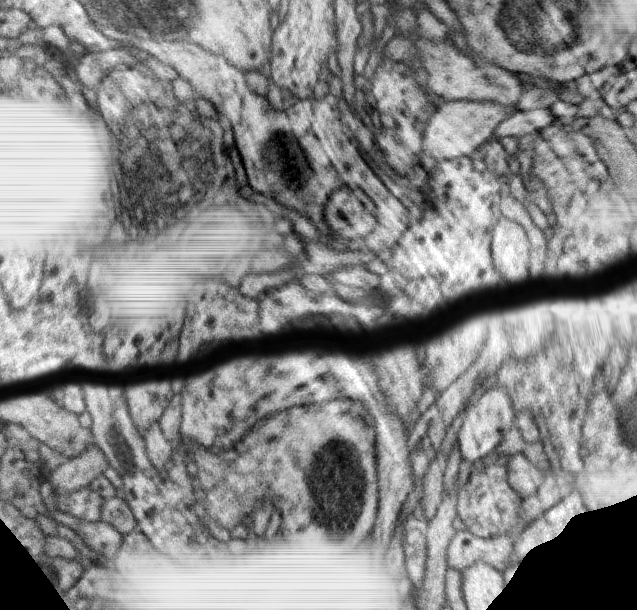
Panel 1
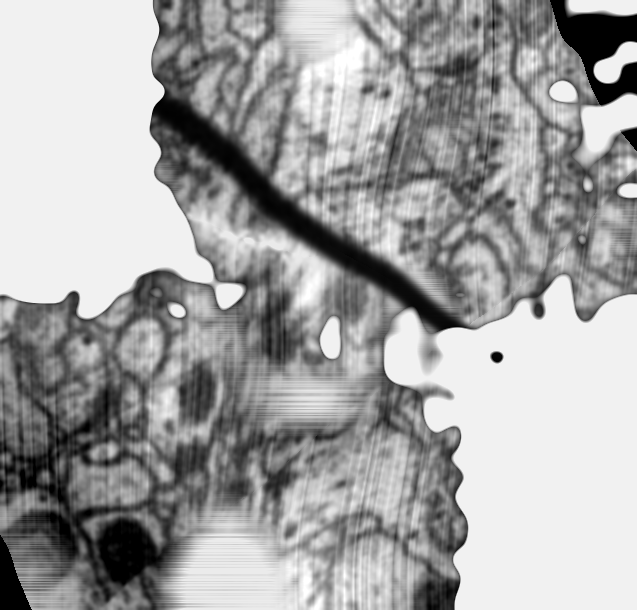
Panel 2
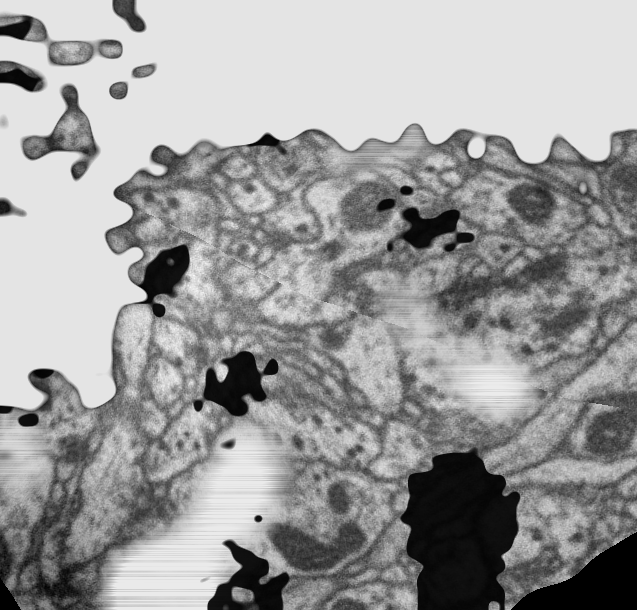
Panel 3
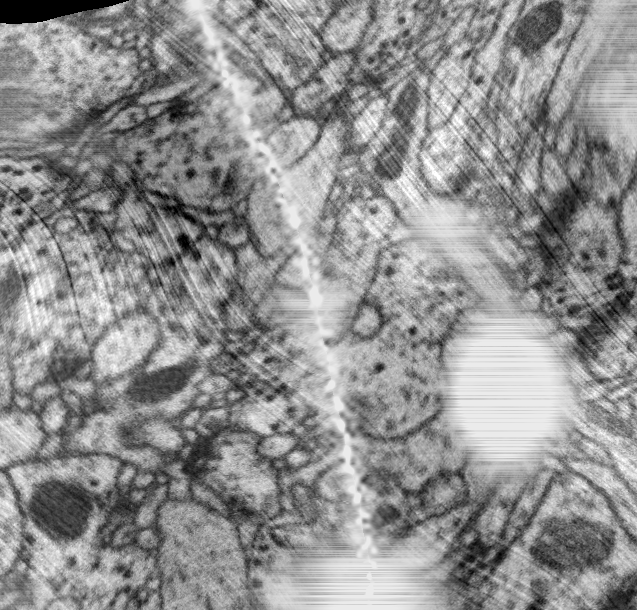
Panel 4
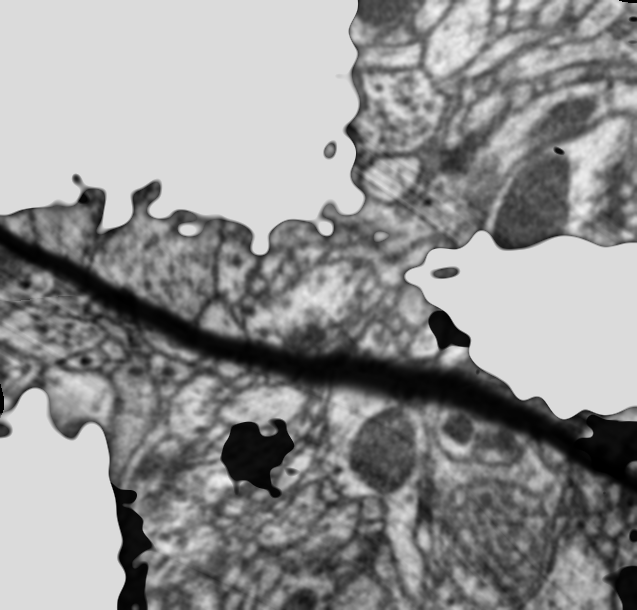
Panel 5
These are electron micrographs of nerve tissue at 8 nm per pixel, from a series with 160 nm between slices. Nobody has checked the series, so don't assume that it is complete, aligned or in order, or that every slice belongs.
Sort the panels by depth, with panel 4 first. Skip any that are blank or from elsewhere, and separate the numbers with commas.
4, 2, 1, 5, 3

